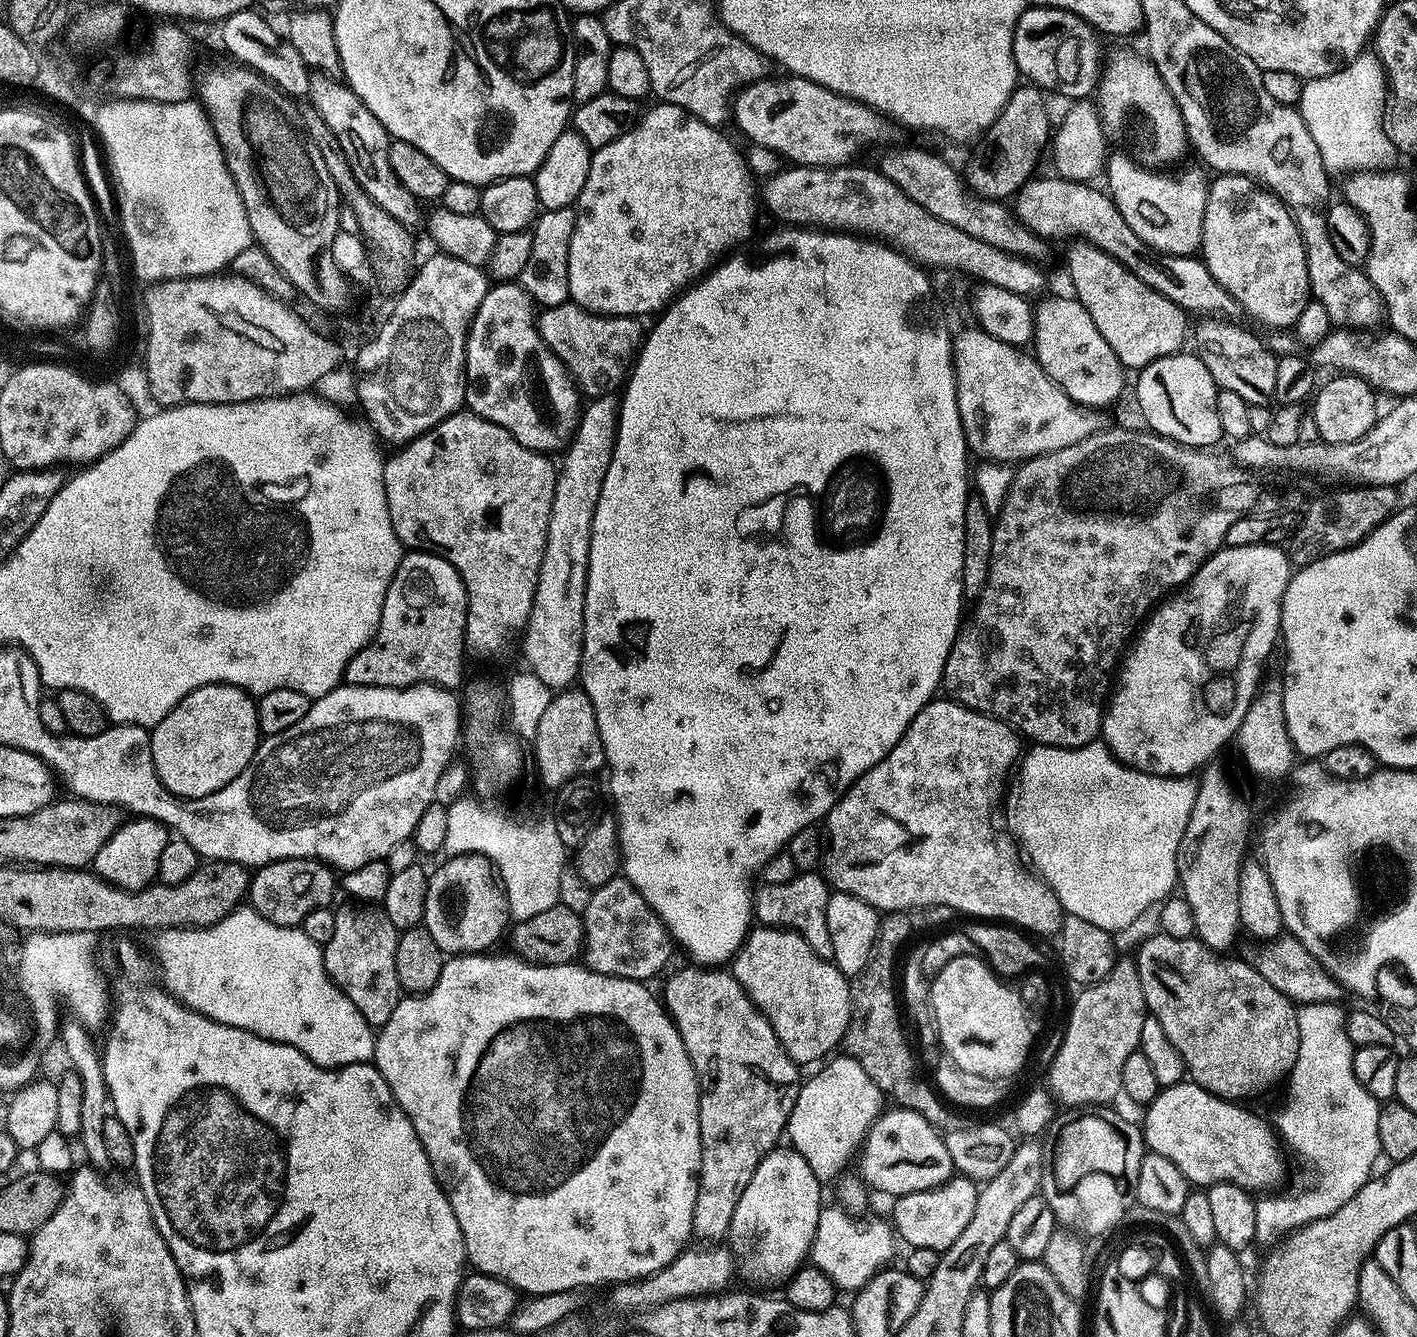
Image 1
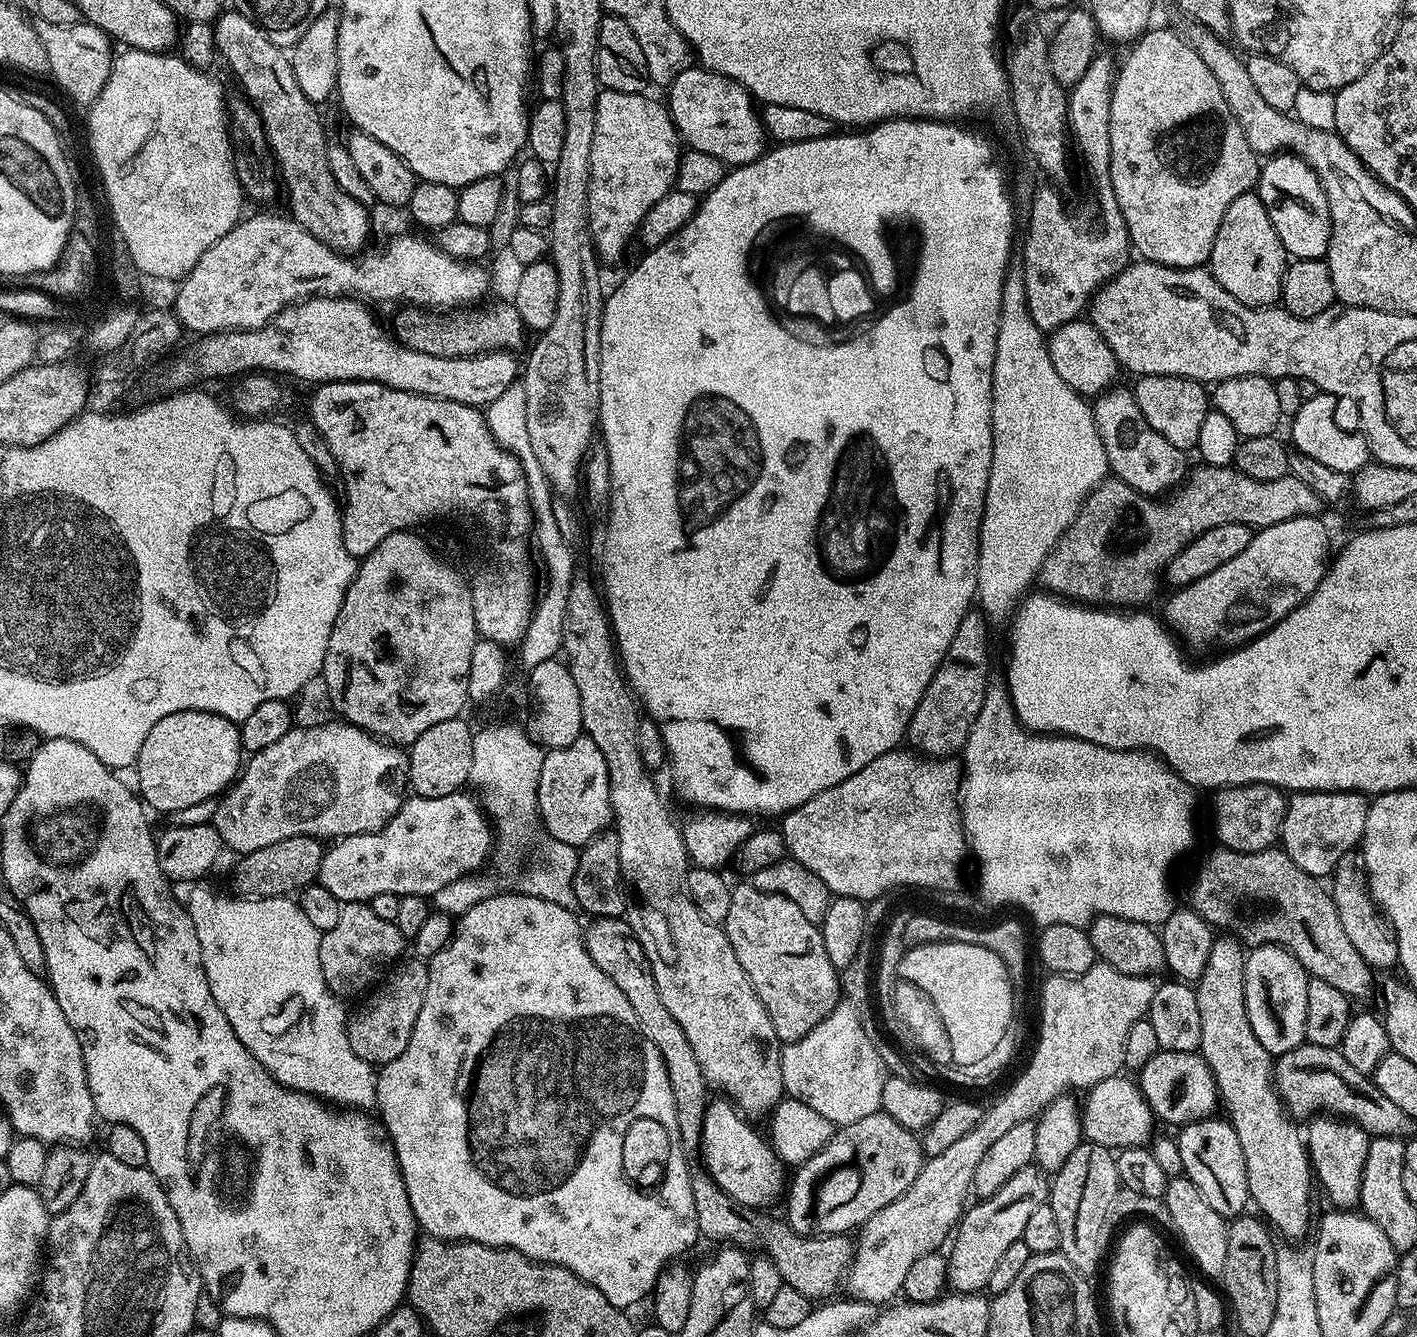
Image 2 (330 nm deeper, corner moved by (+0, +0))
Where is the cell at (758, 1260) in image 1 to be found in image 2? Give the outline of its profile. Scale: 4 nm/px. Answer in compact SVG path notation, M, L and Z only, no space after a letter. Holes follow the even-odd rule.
M716 1099L704 1111L700 1143L700 1152L704 1156L703 1167L714 1178L714 1182L718 1182L718 1186L730 1194L730 1198L745 1208L763 1209L763 1204L770 1203L779 1192L781 1195L786 1184L785 1165L776 1157L771 1143L748 1125L751 1123L741 1115L731 1100Z

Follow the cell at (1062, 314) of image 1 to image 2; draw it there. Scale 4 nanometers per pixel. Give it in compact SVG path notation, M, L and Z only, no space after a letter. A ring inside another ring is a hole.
M1113 386L1107 392L1100 393L1091 405L1096 429L1106 450L1108 467L1114 473L1115 479L1136 492L1141 492L1143 496L1163 497L1169 489L1185 479L1185 453L1166 442L1166 438L1162 438L1158 430L1151 428L1146 418L1142 418L1133 389L1120 387Z

